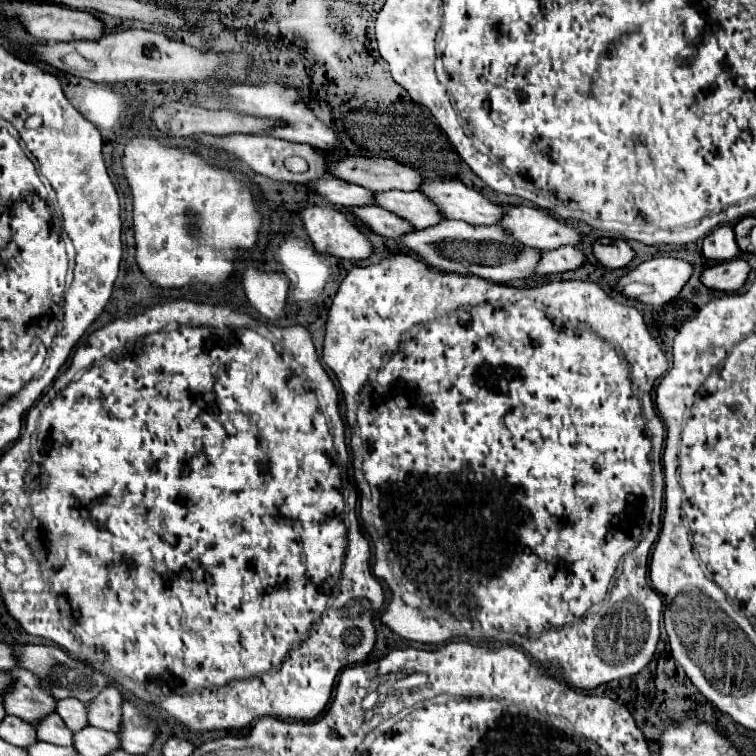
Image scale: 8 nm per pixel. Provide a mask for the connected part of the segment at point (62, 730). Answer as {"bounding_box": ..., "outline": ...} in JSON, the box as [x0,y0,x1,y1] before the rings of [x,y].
{"bounding_box":[34,712,72,746],"outline":[[[50,712],[42,720],[34,724],[38,740],[58,744],[58,746],[72,746],[72,732],[66,728],[66,724],[60,720],[56,712]]]}

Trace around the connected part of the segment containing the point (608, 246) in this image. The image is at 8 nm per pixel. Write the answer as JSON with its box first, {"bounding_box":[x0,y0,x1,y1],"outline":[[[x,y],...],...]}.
{"bounding_box":[592,238,634,268],"outline":[[[598,238],[592,242],[594,258],[606,268],[624,268],[632,262],[634,252],[624,240],[614,238]]]}

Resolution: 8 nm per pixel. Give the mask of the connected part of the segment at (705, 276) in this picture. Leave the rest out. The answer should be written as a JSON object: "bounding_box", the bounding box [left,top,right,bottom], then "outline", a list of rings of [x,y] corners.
{"bounding_box":[700,260,750,292],"outline":[[[728,260],[728,262],[720,262],[720,264],[714,264],[714,266],[706,268],[700,274],[700,282],[706,288],[712,288],[712,290],[736,292],[736,290],[740,290],[744,286],[748,272],[750,272],[748,262],[744,262],[744,260]]]}

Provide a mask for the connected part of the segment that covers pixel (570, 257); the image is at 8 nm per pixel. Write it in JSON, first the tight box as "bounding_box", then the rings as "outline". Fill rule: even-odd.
{"bounding_box":[536,246,586,274],"outline":[[[562,246],[556,250],[542,250],[536,264],[536,274],[554,274],[566,272],[582,266],[586,262],[584,254],[574,246]]]}

